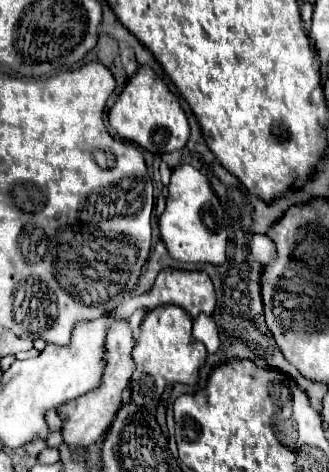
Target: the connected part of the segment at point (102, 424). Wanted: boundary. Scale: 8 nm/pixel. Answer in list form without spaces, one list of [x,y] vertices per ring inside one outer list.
[[[115,320],[109,326],[107,332],[107,340],[105,340],[105,366],[103,366],[103,376],[101,376],[101,384],[93,390],[89,390],[87,394],[69,400],[67,404],[59,406],[59,416],[63,420],[63,440],[71,450],[87,450],[91,444],[99,442],[103,438],[103,434],[107,432],[115,412],[119,410],[121,404],[121,394],[125,390],[125,386],[131,380],[133,374],[133,360],[131,360],[131,350],[135,348],[135,338],[133,332],[129,330],[127,322],[123,320]]]

